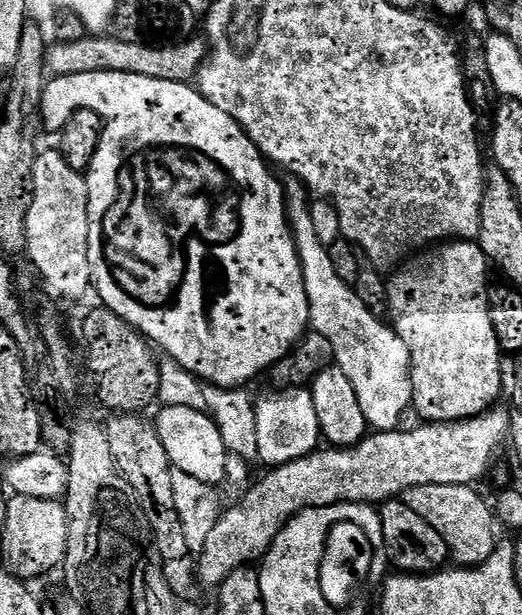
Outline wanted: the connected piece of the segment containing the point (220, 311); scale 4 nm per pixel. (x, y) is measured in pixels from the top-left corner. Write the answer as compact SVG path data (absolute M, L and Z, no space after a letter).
M95 72L94 74L58 76L55 77L54 83L56 83L58 87L64 88L66 95L76 96L76 102L71 104L68 100L52 100L52 98L45 98L44 101L40 103L39 119L42 121L42 124L44 120L44 128L46 131L52 132L52 134L58 134L66 126L66 122L70 122L70 118L74 118L74 114L78 114L80 108L93 108L94 111L104 119L104 133L98 142L98 150L94 154L92 164L88 167L86 173L88 182L88 221L90 221L90 270L92 271L94 292L100 295L99 303L103 305L103 307L111 310L114 314L121 316L131 328L137 328L141 336L151 341L159 351L160 348L164 351L163 355L167 357L167 359L178 362L187 372L194 373L197 380L201 382L207 382L209 385L216 385L222 388L239 389L241 386L247 385L247 380L252 380L255 376L262 375L263 372L265 375L265 373L272 369L290 349L299 344L300 339L304 337L305 332L309 331L310 328L304 275L302 274L302 266L300 265L298 250L296 249L296 238L293 236L291 228L288 226L286 197L281 181L278 182L272 177L271 170L273 171L273 169L270 167L269 161L260 155L260 151L256 149L255 142L242 131L239 122L230 114L222 114L222 110L218 110L218 106L211 104L191 83L179 84L178 82L166 82L158 78L142 78L142 74L118 74L117 72Z

